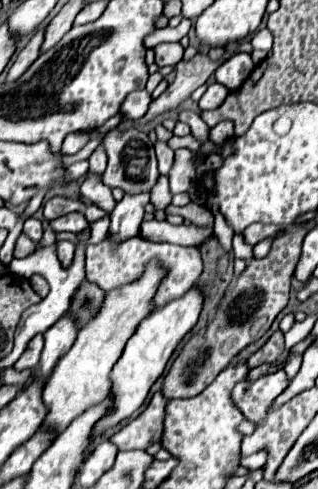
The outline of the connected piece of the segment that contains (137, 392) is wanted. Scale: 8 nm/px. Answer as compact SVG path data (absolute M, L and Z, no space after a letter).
M193 286L187 294L181 298L175 298L167 302L165 306L153 310L137 328L137 332L131 336L131 340L125 346L123 356L119 358L117 366L111 372L111 394L115 400L115 410L107 414L95 428L95 434L101 434L105 428L119 424L121 420L129 418L147 398L153 382L163 374L165 364L169 362L173 350L183 340L183 336L197 324L197 318L203 308L203 294L199 286Z

